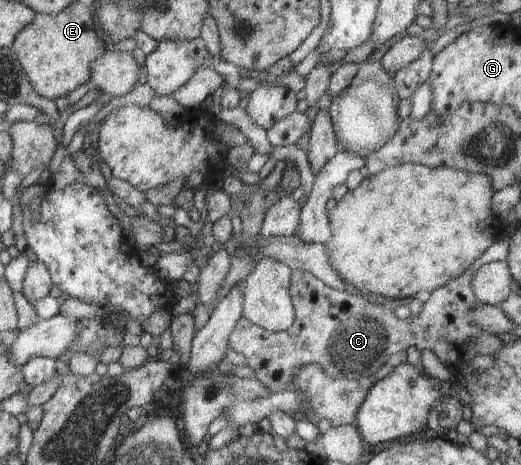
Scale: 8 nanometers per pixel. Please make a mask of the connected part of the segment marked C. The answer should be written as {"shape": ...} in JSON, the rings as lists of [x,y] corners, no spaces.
{"shape":[[[295,270],[290,285],[295,319],[290,328],[273,333],[256,326],[242,316],[229,332],[227,348],[241,355],[241,358],[248,362],[248,366],[256,372],[255,378],[260,379],[260,382],[263,382],[272,393],[290,391],[291,386],[288,383],[291,382],[297,371],[306,365],[318,365],[328,377],[332,378],[340,376],[353,378],[355,375],[364,376],[364,374],[368,376],[376,373],[384,364],[395,362],[398,353],[406,350],[409,346],[416,346],[420,350],[425,348],[432,350],[436,354],[436,358],[444,364],[446,370],[458,383],[470,376],[476,379],[481,370],[473,368],[470,364],[478,355],[475,351],[477,350],[475,337],[484,330],[474,321],[471,321],[469,313],[477,307],[482,307],[484,303],[475,297],[471,285],[475,274],[474,270],[464,270],[458,278],[449,280],[447,285],[437,288],[430,295],[424,296],[426,302],[423,305],[422,314],[407,319],[399,319],[382,304],[369,301],[362,295],[330,288],[310,272]]]}

